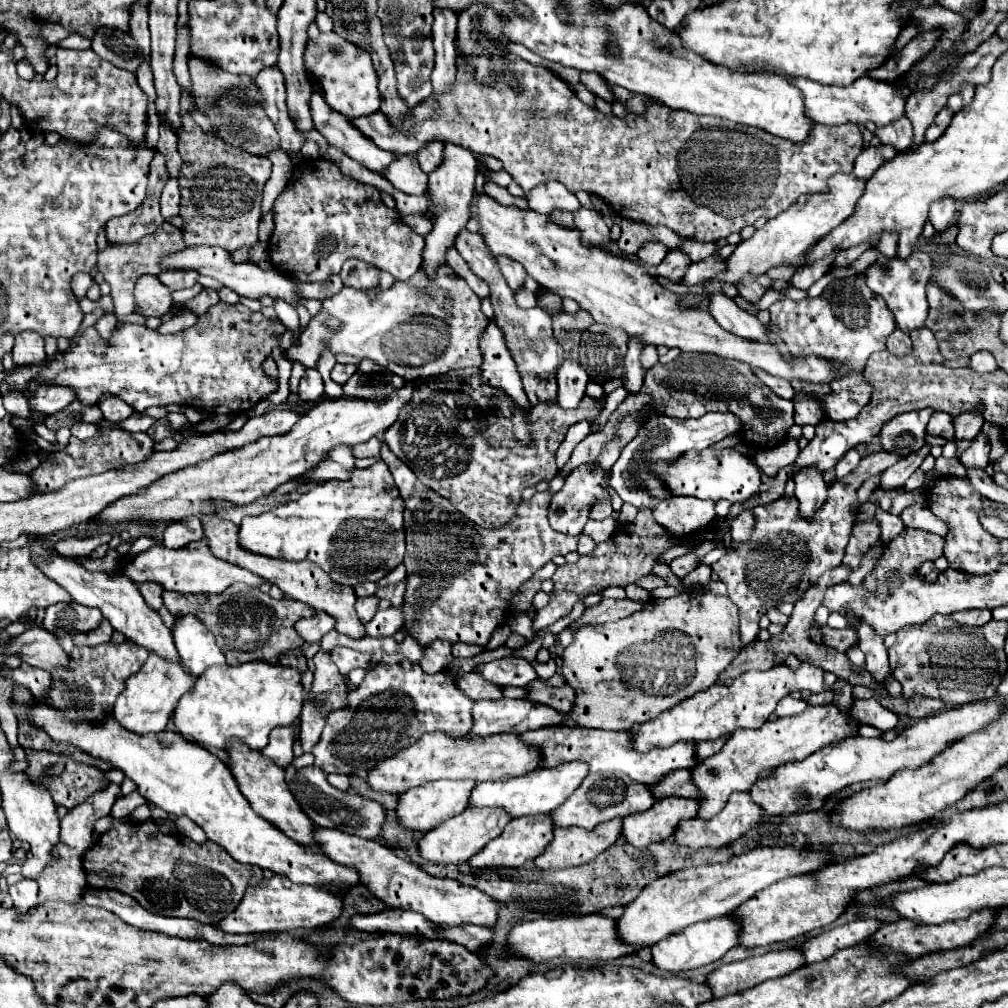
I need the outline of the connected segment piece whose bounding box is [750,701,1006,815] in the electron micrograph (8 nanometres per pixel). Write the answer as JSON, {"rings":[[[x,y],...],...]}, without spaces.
{"rings":[[[1002,701],[968,703],[960,709],[948,709],[916,721],[912,727],[906,727],[894,741],[864,737],[844,739],[840,743],[822,747],[820,751],[816,751],[814,755],[806,757],[800,763],[786,763],[774,769],[774,777],[754,783],[750,795],[770,815],[820,811],[830,795],[842,791],[848,785],[872,779],[888,781],[900,769],[918,769],[926,765],[932,757],[942,753],[950,741],[962,739],[970,733],[984,729],[988,723],[998,719],[1004,713],[1004,709],[1006,703]]]}

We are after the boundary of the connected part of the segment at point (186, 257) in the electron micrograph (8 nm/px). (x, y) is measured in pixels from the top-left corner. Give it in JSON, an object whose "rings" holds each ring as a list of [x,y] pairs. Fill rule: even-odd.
{"rings":[[[200,245],[200,247],[186,247],[178,255],[168,255],[168,259],[164,259],[164,263],[160,263],[160,265],[162,265],[162,269],[198,271],[200,275],[214,277],[222,285],[234,289],[238,295],[250,297],[250,299],[258,299],[262,295],[268,295],[268,297],[280,297],[280,299],[284,299],[290,305],[296,305],[298,299],[300,299],[298,289],[296,289],[296,283],[290,281],[286,275],[282,275],[280,271],[276,271],[276,269],[262,271],[256,265],[250,265],[250,263],[234,263],[230,259],[230,253],[224,251],[224,249],[220,249],[220,247],[204,247],[204,245]]]}

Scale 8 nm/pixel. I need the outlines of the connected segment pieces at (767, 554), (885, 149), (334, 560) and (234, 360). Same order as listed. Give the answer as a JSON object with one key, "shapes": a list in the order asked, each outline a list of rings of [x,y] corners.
{"shapes":[[[[886,451],[862,457],[854,471],[832,481],[824,507],[820,507],[820,511],[816,511],[812,519],[804,519],[800,515],[794,493],[784,493],[772,503],[752,509],[756,525],[750,539],[742,543],[732,541],[734,553],[726,553],[712,565],[712,571],[720,577],[722,583],[726,583],[728,597],[740,607],[742,649],[758,639],[758,621],[770,607],[778,607],[782,601],[798,601],[824,571],[834,569],[842,563],[844,547],[848,543],[860,507],[860,501],[856,497],[858,487],[868,477],[892,467],[898,459],[898,455]]],[[[878,145],[878,147],[866,147],[854,163],[854,173],[860,179],[870,179],[876,171],[876,167],[880,167],[880,163],[886,163],[888,159],[892,159],[892,155],[896,155],[894,147],[888,145]]],[[[378,461],[370,469],[356,469],[348,481],[316,485],[298,501],[278,505],[258,517],[244,517],[240,525],[240,545],[266,557],[278,557],[286,561],[308,559],[320,565],[330,575],[330,579],[342,585],[354,587],[356,583],[364,581],[376,583],[404,559],[404,499],[400,499],[400,491],[392,483],[392,477],[386,477],[384,469],[384,463]]],[[[218,303],[218,305],[210,307],[208,313],[200,315],[200,317],[198,317],[198,323],[196,323],[194,327],[184,329],[184,331],[174,333],[174,335],[160,335],[158,331],[148,329],[146,325],[132,325],[132,323],[126,323],[126,325],[122,325],[122,327],[116,327],[114,333],[112,333],[112,337],[106,341],[106,339],[100,337],[100,333],[98,333],[94,327],[88,327],[84,333],[80,333],[80,335],[76,337],[76,343],[70,345],[66,351],[56,351],[56,355],[54,355],[52,361],[44,361],[42,365],[38,363],[38,365],[28,365],[28,367],[14,367],[14,369],[8,373],[6,383],[8,383],[10,391],[18,391],[18,393],[28,393],[28,383],[30,383],[32,379],[34,379],[36,383],[44,383],[44,385],[64,385],[64,387],[74,389],[76,399],[78,399],[82,405],[98,405],[102,397],[120,397],[120,399],[124,399],[128,405],[132,405],[138,413],[142,413],[142,411],[146,411],[148,407],[154,407],[154,405],[172,405],[172,403],[176,403],[176,405],[186,405],[186,407],[204,409],[204,411],[208,411],[208,413],[238,415],[238,413],[250,411],[262,397],[266,397],[266,395],[278,391],[278,383],[272,381],[272,379],[264,373],[262,363],[266,361],[266,357],[270,357],[272,349],[280,343],[280,337],[282,337],[284,331],[286,331],[286,327],[284,327],[278,319],[266,319],[260,311],[248,311],[248,309],[246,309],[244,305],[240,305],[240,303],[236,303],[236,305]]]]}

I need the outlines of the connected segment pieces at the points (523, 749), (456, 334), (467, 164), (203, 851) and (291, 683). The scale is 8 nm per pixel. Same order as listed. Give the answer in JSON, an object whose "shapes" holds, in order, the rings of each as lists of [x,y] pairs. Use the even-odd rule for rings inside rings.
{"shapes":[[[[442,731],[438,733],[428,733],[424,739],[416,741],[412,747],[406,747],[404,751],[398,751],[394,757],[384,759],[384,763],[376,765],[370,775],[368,775],[368,785],[376,791],[388,791],[388,793],[404,793],[412,787],[420,787],[428,781],[436,779],[474,779],[474,781],[498,781],[504,777],[516,777],[524,775],[532,769],[540,767],[540,749],[526,745],[520,737],[520,733],[496,733],[496,735],[486,735],[486,737],[456,737],[452,739],[450,735],[444,735]]],[[[448,265],[436,271],[436,279],[428,283],[428,275],[418,273],[408,281],[396,281],[388,289],[380,289],[374,299],[368,291],[344,287],[338,295],[322,303],[322,311],[312,317],[310,325],[302,331],[298,345],[288,351],[290,361],[300,361],[304,367],[316,367],[320,351],[330,347],[332,353],[348,353],[358,359],[370,359],[382,367],[396,365],[396,373],[404,381],[434,375],[430,361],[436,361],[436,373],[446,373],[462,367],[480,367],[480,331],[488,327],[488,317],[480,309],[480,297],[468,283],[456,275]],[[326,317],[338,317],[342,329],[330,333],[324,327]]],[[[446,143],[442,157],[444,157],[442,165],[436,171],[432,171],[430,181],[428,181],[428,209],[434,213],[434,229],[426,237],[422,267],[426,269],[426,273],[430,277],[434,277],[436,267],[444,263],[446,249],[454,245],[454,237],[458,235],[460,229],[466,227],[466,223],[470,219],[468,207],[470,207],[470,201],[472,201],[472,195],[474,195],[474,177],[478,173],[476,171],[478,161],[476,161],[474,153],[460,147],[460,145]]],[[[154,821],[138,823],[138,827],[134,823],[118,823],[110,827],[106,833],[102,833],[100,841],[96,841],[94,847],[86,851],[84,869],[88,873],[88,883],[92,883],[96,889],[110,887],[114,891],[126,893],[148,911],[162,917],[188,917],[210,925],[220,923],[224,915],[232,913],[240,905],[246,889],[262,881],[262,869],[236,863],[220,845],[212,841],[200,845],[182,833],[162,833]]],[[[250,661],[238,667],[208,667],[196,679],[196,689],[180,699],[174,711],[176,731],[190,735],[204,745],[224,747],[230,739],[242,739],[252,749],[264,749],[268,735],[278,725],[288,725],[300,717],[306,693],[300,671],[264,661]]]]}

